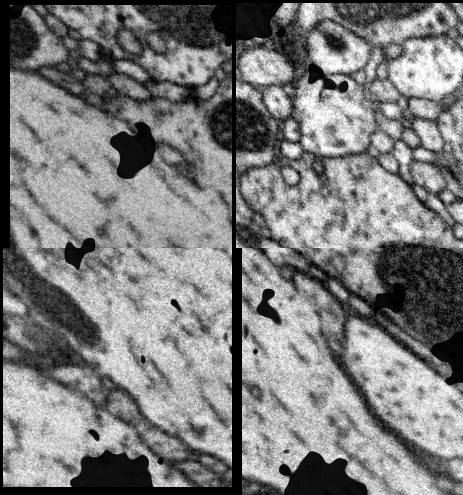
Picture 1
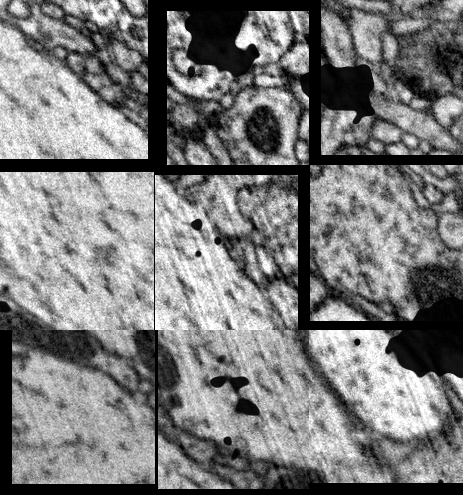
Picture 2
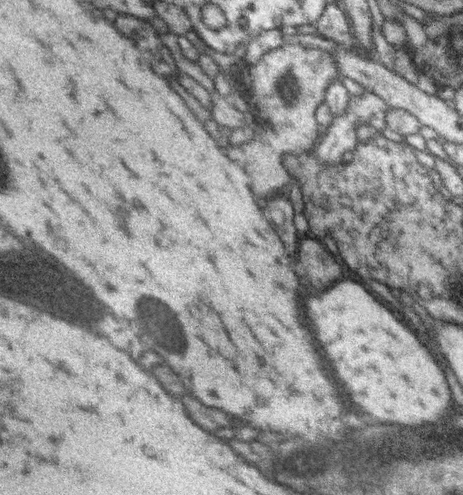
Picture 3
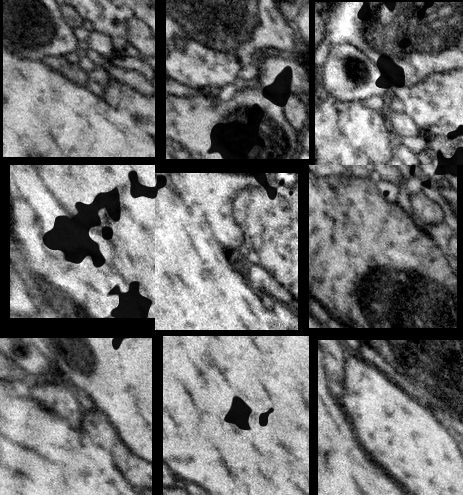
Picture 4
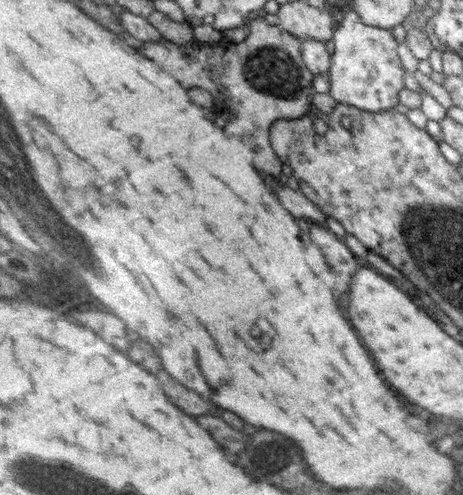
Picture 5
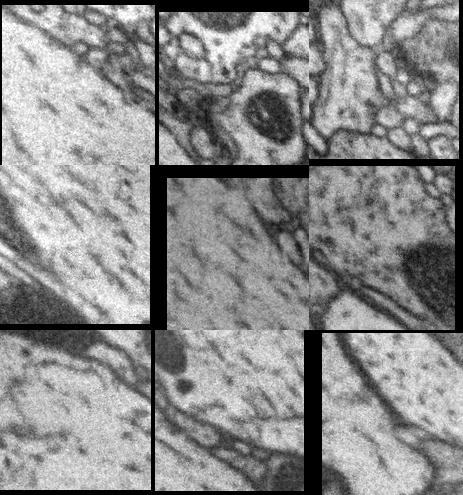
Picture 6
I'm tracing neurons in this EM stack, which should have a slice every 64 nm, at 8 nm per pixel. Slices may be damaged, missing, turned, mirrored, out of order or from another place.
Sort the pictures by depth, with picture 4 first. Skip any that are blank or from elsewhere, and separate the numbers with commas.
4, 1, 5, 6, 2, 3

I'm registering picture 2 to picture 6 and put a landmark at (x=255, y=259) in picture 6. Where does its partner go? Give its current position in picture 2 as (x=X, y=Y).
(x=215, y=273)

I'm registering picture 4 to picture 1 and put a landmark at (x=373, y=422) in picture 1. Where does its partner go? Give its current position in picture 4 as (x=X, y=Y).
(x=358, y=459)

